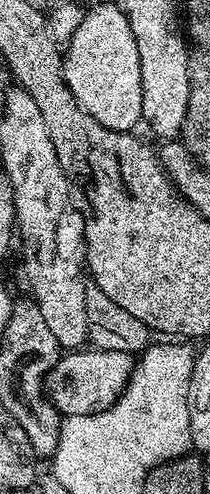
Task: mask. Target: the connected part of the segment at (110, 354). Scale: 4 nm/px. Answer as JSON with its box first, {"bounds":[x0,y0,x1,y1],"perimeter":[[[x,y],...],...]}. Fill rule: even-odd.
{"bounds":[44,350,135,417],"perimeter":[[[115,350],[71,351],[59,357],[46,374],[44,390],[51,405],[65,417],[94,414],[110,407],[126,390],[135,365],[133,355]]]}

